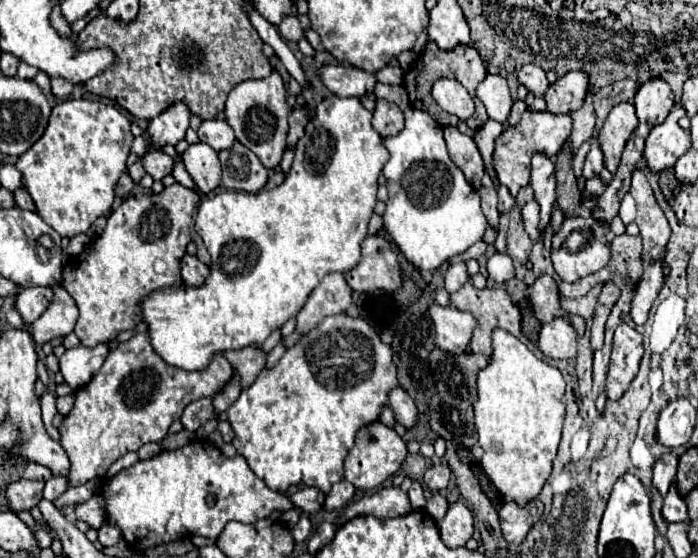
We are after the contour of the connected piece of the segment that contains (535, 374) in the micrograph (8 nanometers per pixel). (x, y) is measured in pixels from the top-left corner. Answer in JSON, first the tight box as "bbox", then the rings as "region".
{"bbox":[474,329,564,505],"region":[[[496,329],[492,335],[494,343],[494,355],[486,369],[478,373],[478,401],[474,403],[474,417],[476,417],[476,429],[478,429],[478,443],[484,449],[482,467],[490,481],[496,485],[496,489],[504,495],[514,499],[518,505],[526,505],[530,499],[538,497],[540,489],[544,487],[550,471],[552,461],[558,451],[560,435],[562,435],[562,423],[564,423],[564,379],[562,373],[538,359],[522,341],[518,341],[514,335]]]}

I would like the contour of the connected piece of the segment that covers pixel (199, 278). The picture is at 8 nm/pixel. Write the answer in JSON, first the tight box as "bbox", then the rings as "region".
{"bbox":[182,255,208,287],"region":[[[184,255],[182,259],[182,279],[188,287],[200,287],[208,279],[208,267],[198,261],[198,257]]]}

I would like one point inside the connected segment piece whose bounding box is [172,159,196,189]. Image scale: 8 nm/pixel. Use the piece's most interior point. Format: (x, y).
(180, 174)

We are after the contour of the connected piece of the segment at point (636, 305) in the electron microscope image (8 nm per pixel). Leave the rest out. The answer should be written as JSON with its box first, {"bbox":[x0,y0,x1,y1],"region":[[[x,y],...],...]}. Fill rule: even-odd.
{"bbox":[630,169,672,325],"region":[[[636,169],[634,175],[632,175],[632,187],[630,187],[630,195],[636,199],[636,205],[638,205],[638,217],[636,217],[636,225],[640,227],[640,235],[644,239],[644,253],[642,253],[642,263],[644,263],[644,273],[642,273],[642,279],[636,287],[636,295],[632,299],[632,311],[630,311],[630,317],[636,325],[644,325],[646,319],[648,319],[648,313],[650,313],[650,307],[652,303],[656,301],[660,289],[664,287],[664,281],[666,281],[666,275],[664,275],[664,253],[666,253],[666,245],[672,237],[672,229],[670,229],[670,223],[664,215],[664,211],[660,209],[660,205],[656,203],[656,197],[652,193],[652,187],[646,179],[646,175]]]}

